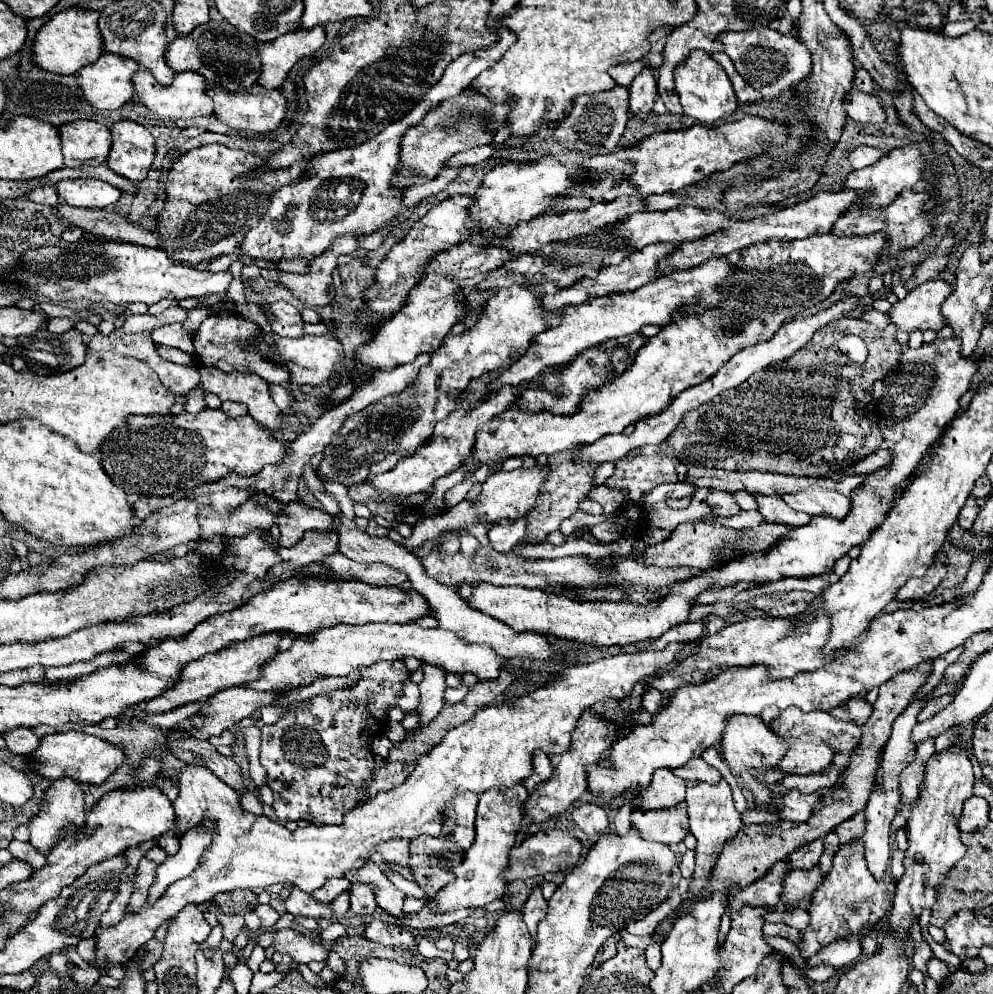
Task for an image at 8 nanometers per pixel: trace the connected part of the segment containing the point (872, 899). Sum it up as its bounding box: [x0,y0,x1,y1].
[799,841,895,959]

